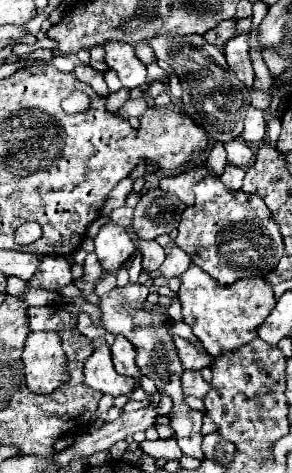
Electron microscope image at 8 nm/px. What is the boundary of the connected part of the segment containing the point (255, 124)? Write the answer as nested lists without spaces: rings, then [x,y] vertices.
[[[249,107],[247,117],[245,117],[245,129],[241,133],[241,139],[245,143],[259,143],[265,139],[267,133],[267,123],[263,119],[263,111]]]

